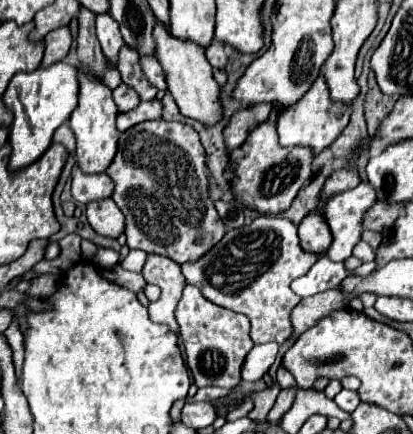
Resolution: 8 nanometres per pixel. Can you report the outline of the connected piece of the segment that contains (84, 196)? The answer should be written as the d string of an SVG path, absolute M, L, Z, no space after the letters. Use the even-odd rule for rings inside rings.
M79 167L73 169L73 185L71 185L73 197L79 203L91 203L99 199L107 199L113 195L113 181L101 173L101 175L85 175L79 171Z

